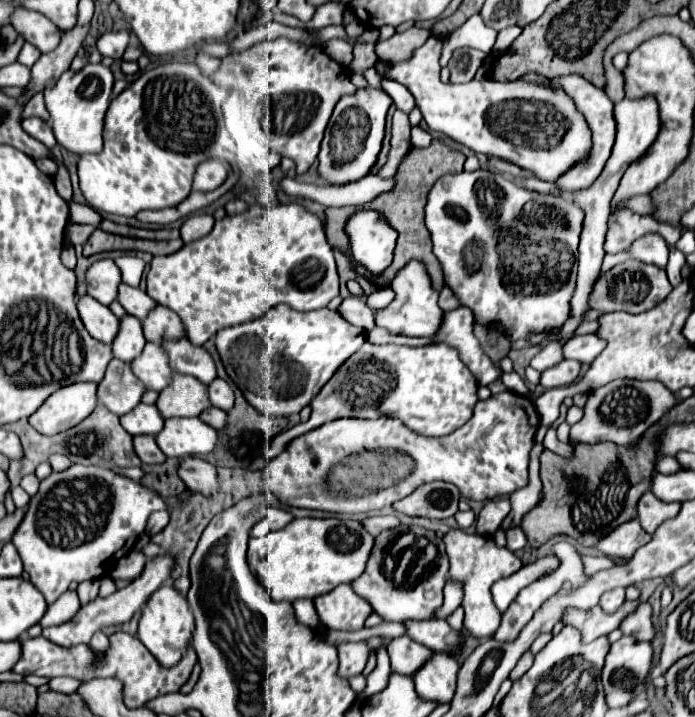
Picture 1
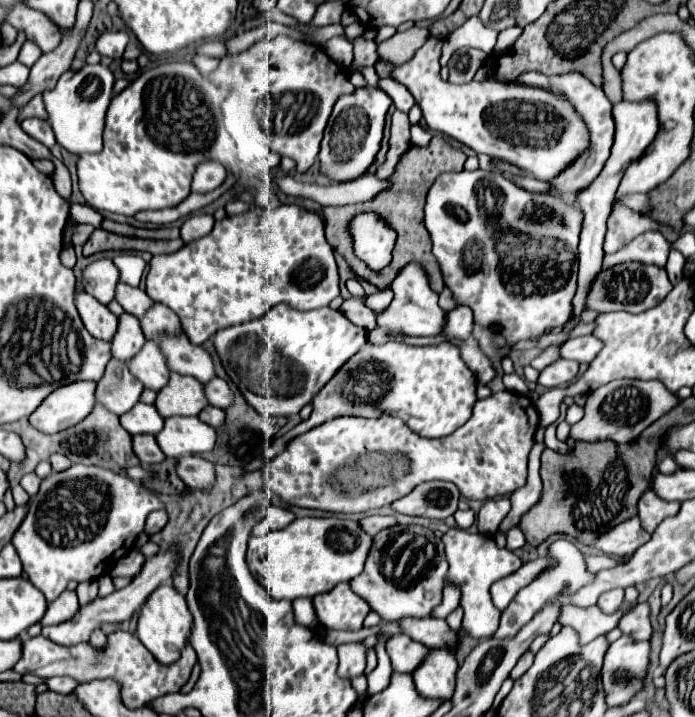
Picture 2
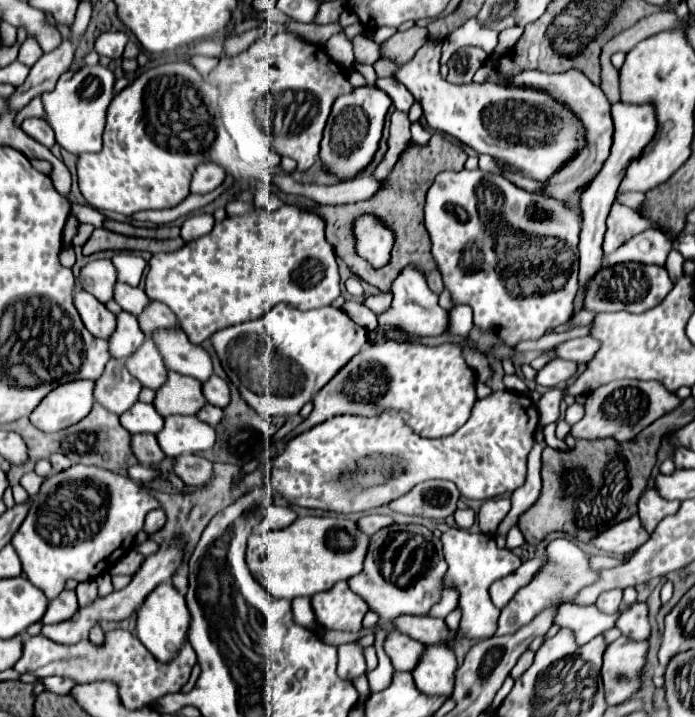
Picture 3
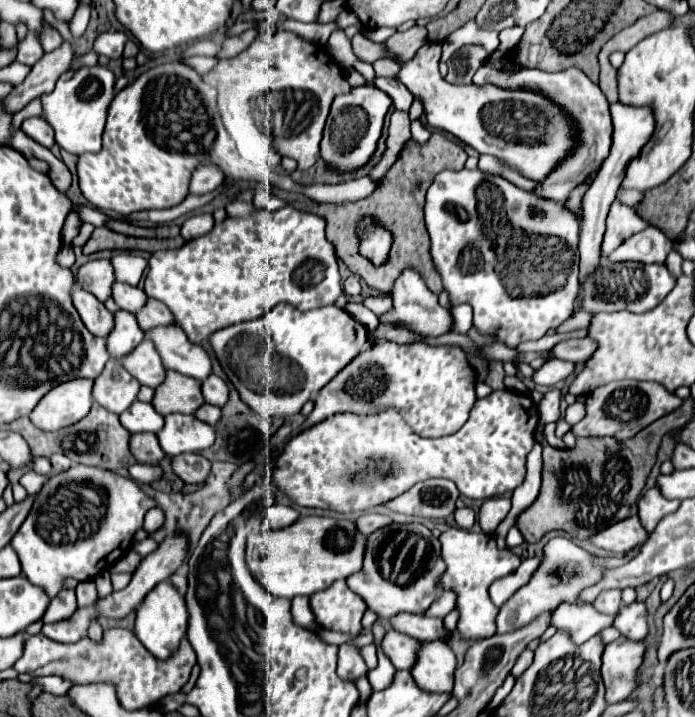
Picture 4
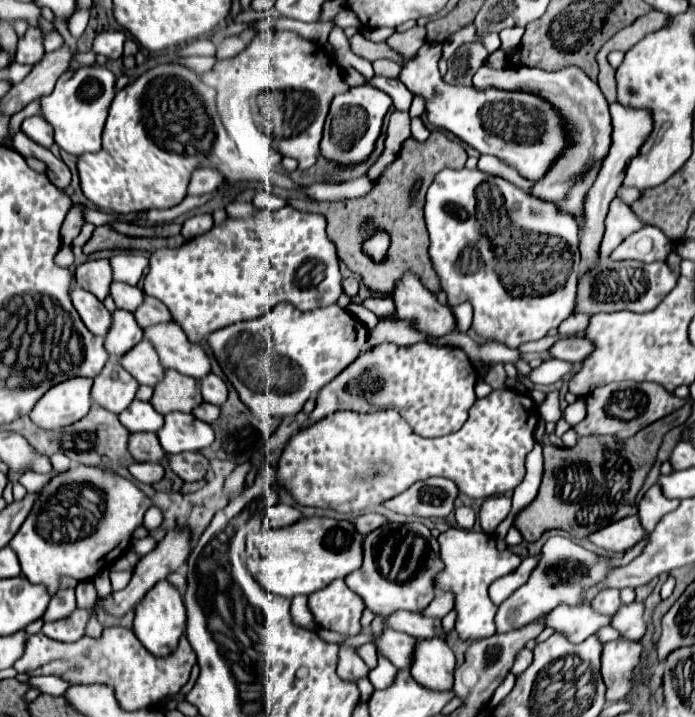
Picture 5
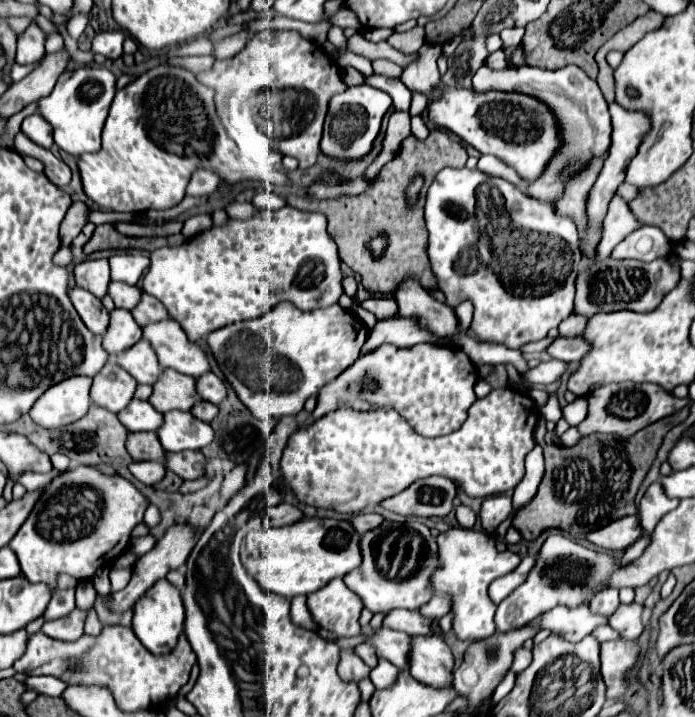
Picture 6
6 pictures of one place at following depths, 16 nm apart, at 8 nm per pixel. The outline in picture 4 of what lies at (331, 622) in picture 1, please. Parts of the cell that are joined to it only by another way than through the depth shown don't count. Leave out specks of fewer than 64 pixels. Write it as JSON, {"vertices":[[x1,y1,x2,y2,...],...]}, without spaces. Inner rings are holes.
{"vertices":[[336,580,324,592,310,596,310,608,320,626,344,634,356,636,362,630,362,614,366,610,364,600,356,596,344,580]]}

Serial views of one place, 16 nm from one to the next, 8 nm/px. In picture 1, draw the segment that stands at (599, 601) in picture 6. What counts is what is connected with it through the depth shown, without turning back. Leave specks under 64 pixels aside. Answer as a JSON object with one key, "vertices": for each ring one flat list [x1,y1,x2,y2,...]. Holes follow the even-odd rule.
{"vertices":[[624,588,604,592,604,596,600,598,600,608,604,612,616,612,620,608,620,604,624,604]]}

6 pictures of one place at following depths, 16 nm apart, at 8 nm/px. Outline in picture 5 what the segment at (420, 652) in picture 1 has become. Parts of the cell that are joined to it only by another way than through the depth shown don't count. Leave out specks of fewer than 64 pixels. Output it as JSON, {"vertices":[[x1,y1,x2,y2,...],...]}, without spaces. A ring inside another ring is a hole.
{"vertices":[[384,628,380,636,372,634,372,644,376,646,378,654,388,658,396,668,406,670,412,662,412,636,404,632,396,632,390,628]]}

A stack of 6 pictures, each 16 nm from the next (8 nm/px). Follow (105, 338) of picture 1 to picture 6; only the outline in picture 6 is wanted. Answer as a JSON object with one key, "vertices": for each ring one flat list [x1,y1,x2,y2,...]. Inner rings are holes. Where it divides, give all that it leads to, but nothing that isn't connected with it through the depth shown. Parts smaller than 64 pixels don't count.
{"vertices":[[72,286,68,290,68,296,70,296,76,312,80,314,82,322,94,334,104,334,104,328,108,328,108,310,102,306,102,302,78,286]]}

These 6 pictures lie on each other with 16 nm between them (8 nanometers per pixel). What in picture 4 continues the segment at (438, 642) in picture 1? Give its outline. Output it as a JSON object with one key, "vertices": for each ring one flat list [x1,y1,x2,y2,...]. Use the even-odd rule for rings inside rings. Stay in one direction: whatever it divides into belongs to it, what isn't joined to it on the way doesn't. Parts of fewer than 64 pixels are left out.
{"vertices":[[398,612,388,620,388,626,392,630,404,632,416,640,438,640,438,638,446,640,446,636,448,636,440,618,428,618,422,614]]}

